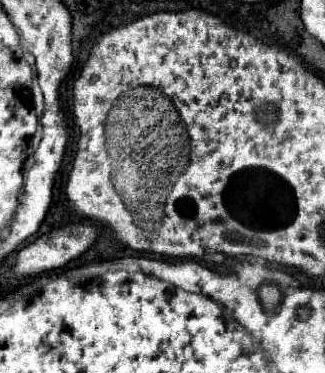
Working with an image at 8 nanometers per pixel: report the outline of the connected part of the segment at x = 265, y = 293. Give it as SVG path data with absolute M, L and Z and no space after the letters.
M262 284L260 286L260 300L266 310L272 310L280 302L280 288L276 284Z

